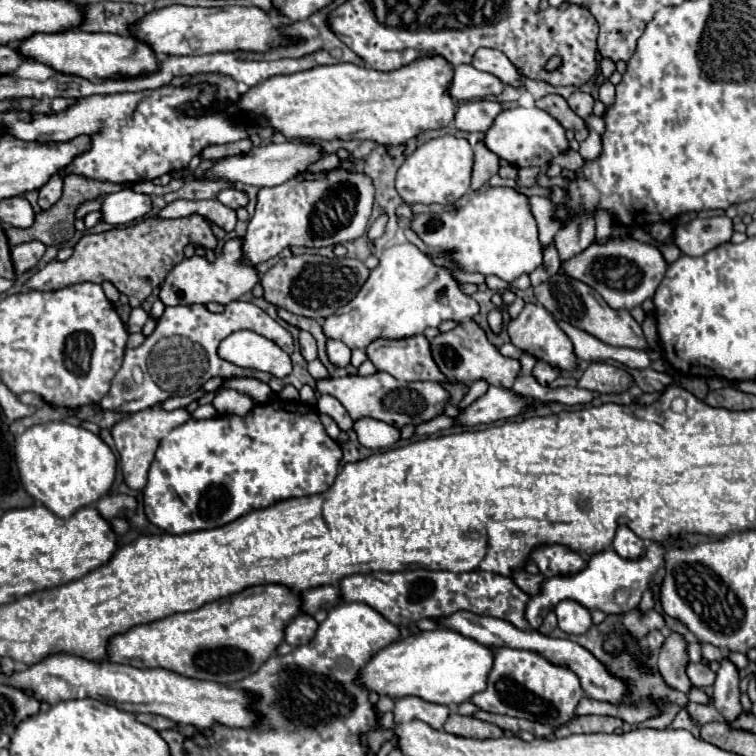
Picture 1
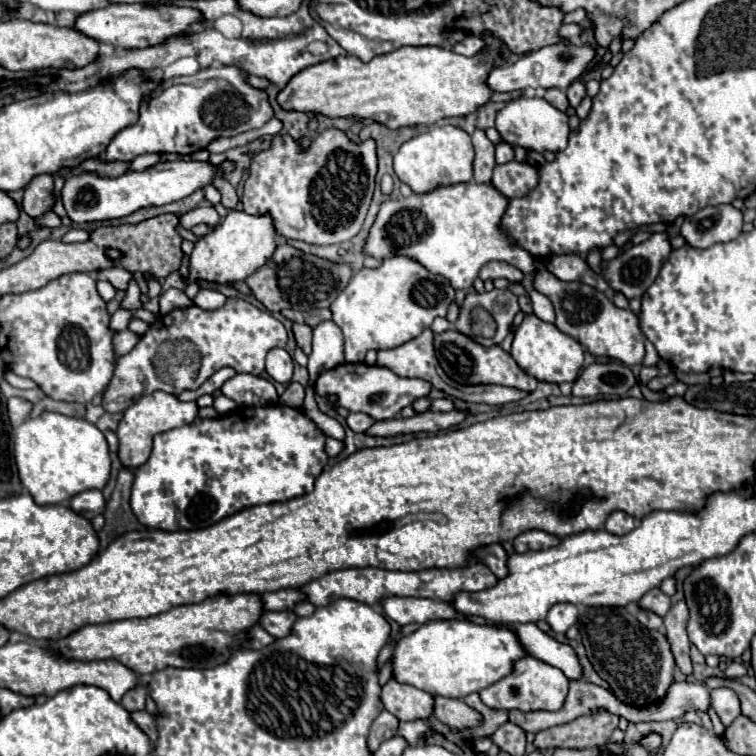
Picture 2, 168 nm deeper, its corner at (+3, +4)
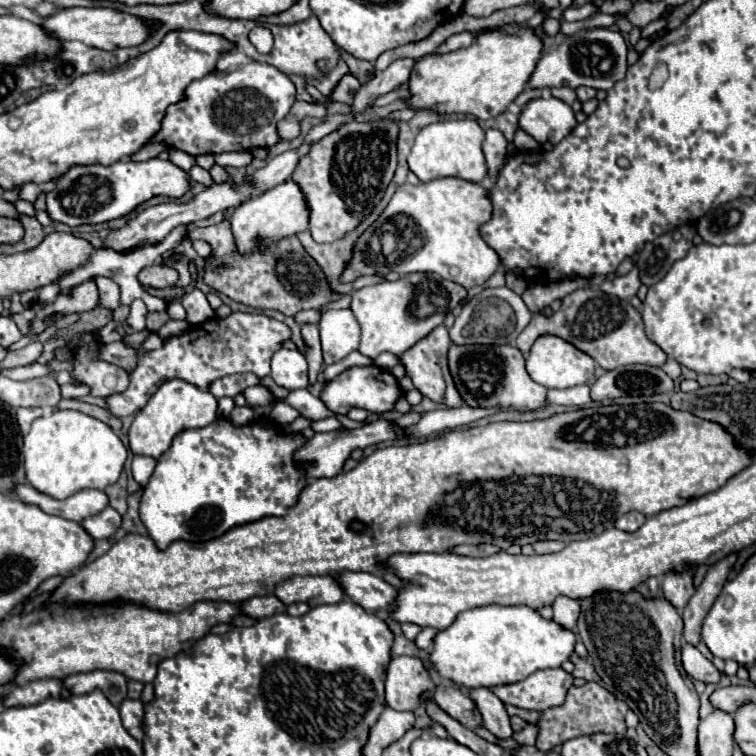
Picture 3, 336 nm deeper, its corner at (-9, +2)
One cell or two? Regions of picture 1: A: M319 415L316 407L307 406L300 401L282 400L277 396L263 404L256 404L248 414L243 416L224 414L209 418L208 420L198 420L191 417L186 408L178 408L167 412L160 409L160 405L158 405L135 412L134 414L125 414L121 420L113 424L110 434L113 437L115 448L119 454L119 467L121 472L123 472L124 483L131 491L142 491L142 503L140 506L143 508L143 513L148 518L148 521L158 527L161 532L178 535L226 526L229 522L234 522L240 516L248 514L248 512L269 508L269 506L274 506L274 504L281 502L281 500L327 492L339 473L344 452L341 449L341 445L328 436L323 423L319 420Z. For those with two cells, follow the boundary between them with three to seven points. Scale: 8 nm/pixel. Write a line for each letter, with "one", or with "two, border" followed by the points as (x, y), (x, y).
A: two, border (190, 416), (175, 427), (158, 444), (142, 491)

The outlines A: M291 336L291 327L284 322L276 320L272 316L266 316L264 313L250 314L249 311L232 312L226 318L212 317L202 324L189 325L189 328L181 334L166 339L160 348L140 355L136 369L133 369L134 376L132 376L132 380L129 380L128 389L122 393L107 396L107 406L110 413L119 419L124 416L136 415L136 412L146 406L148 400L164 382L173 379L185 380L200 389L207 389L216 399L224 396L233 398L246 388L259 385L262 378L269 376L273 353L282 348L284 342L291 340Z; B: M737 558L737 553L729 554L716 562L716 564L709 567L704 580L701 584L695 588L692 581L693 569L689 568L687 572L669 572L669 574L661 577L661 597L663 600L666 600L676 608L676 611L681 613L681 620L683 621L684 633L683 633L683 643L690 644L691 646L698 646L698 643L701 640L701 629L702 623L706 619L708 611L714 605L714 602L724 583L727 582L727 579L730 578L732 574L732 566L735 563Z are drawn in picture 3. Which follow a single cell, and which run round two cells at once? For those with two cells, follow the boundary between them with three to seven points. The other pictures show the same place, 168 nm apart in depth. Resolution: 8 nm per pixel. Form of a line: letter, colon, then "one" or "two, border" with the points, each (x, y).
A: two, border (261, 378), (249, 371), (231, 373), (219, 377), (207, 389)
B: two, border (695, 588), (688, 600), (681, 611)

